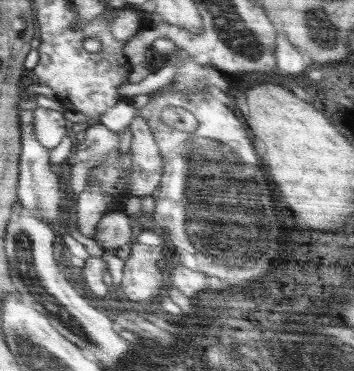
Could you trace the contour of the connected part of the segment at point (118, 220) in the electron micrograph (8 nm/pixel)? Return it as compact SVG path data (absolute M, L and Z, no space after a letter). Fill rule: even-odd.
M111 210L104 213L100 222L96 224L94 240L100 244L104 252L108 251L116 256L122 245L130 242L132 226L129 216L122 210Z

